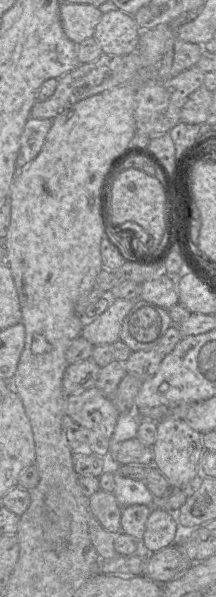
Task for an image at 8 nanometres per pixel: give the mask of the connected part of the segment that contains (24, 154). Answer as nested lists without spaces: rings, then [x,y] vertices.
[[[29,118],[20,138],[17,156],[17,172],[33,161],[43,148],[47,134],[52,127],[50,119]]]

